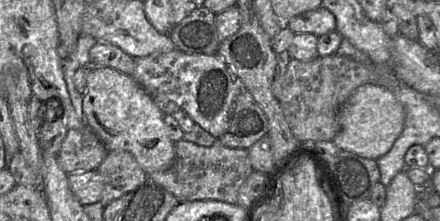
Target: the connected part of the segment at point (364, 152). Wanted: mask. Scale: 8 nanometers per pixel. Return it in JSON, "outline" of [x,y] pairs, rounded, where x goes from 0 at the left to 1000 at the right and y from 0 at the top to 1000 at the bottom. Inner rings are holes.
{"outline":[[[827,380],[802,412],[768,502],[770,593],[757,624],[761,656],[825,715],[857,724],[891,670],[918,579],[920,502],[898,416],[855,380]]]}

